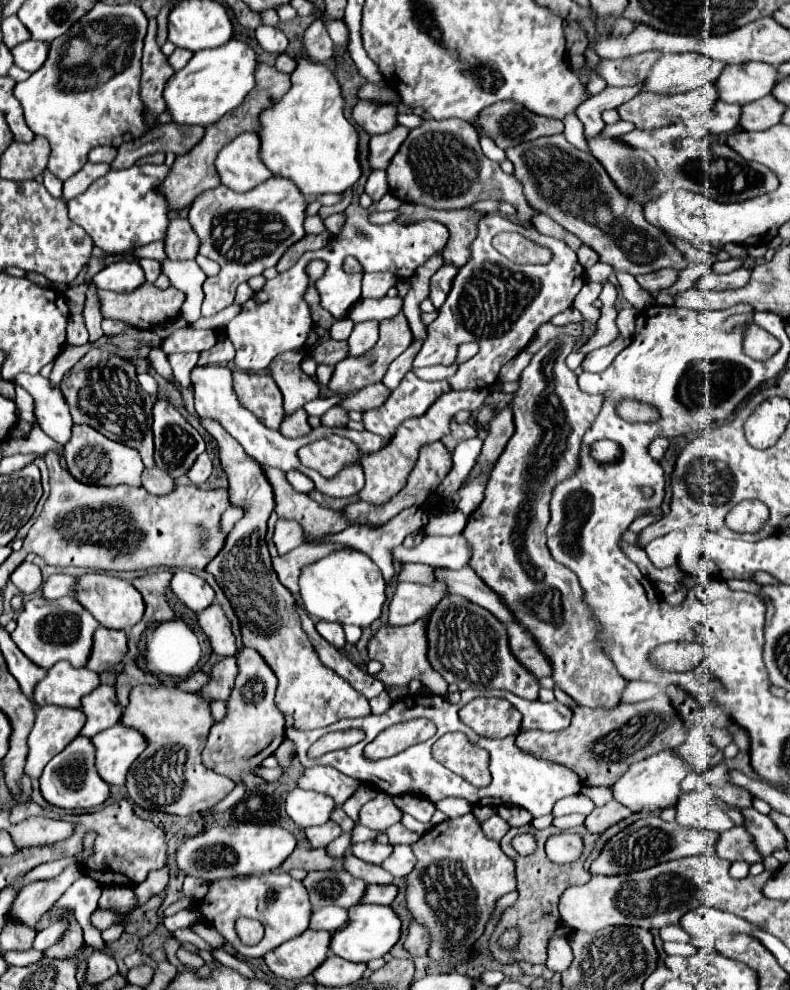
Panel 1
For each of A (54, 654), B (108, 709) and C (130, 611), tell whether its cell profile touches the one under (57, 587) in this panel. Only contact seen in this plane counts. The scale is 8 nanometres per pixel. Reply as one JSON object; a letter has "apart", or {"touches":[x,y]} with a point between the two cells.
{"A":{"touches":[56,598]},"B":"apart","C":{"touches":[75,586]}}

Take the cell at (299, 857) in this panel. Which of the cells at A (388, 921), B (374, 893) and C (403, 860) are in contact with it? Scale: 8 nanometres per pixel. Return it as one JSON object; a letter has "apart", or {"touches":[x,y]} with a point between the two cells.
{"A":"apart","B":"apart","C":"apart"}

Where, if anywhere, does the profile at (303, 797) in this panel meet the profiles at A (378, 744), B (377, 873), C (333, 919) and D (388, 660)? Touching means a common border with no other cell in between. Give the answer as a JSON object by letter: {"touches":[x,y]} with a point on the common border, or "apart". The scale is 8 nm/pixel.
{"A":"apart","B":"apart","C":"apart","D":"apart"}

